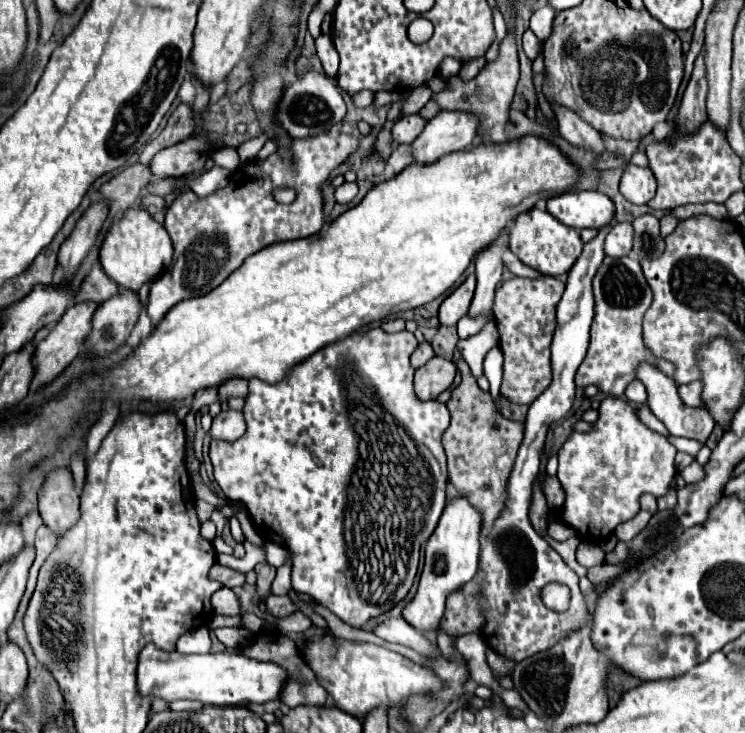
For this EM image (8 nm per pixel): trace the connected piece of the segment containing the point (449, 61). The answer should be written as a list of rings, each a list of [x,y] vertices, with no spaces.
[[[446,57],[446,59],[442,61],[442,65],[440,65],[440,77],[442,77],[442,79],[452,77],[452,75],[456,75],[456,73],[460,71],[460,67],[462,67],[462,61],[452,59],[452,57]]]

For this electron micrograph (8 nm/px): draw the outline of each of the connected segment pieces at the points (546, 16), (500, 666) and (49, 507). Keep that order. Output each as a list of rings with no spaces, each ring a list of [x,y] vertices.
[[[542,7],[538,9],[532,19],[530,19],[530,29],[534,31],[534,35],[540,39],[540,41],[546,41],[548,35],[552,33],[552,21],[556,17],[556,11],[552,7]]]
[[[488,649],[486,651],[486,657],[488,657],[488,665],[494,669],[494,675],[498,677],[498,673],[502,675],[510,675],[512,669],[514,669],[514,661],[508,661],[506,657],[500,657],[496,651]]]
[[[68,467],[54,469],[46,475],[46,481],[38,491],[38,511],[56,537],[78,521],[78,491]]]

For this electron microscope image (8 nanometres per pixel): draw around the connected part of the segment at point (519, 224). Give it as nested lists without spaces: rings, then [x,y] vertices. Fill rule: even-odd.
[[[532,209],[528,213],[518,215],[516,223],[512,225],[512,231],[508,231],[510,241],[508,247],[510,251],[528,267],[536,269],[542,275],[552,275],[558,277],[562,273],[568,273],[570,267],[576,263],[576,259],[582,253],[582,239],[580,233],[560,221],[556,221],[548,211]]]

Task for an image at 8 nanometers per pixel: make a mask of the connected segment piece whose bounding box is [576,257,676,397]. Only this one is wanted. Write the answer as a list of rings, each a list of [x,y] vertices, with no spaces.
[[[606,257],[594,277],[594,299],[596,307],[590,329],[590,347],[588,355],[578,367],[576,387],[582,389],[586,385],[596,385],[606,395],[622,397],[626,385],[636,379],[638,365],[646,361],[654,363],[656,369],[664,371],[664,375],[672,379],[676,365],[664,359],[656,359],[656,355],[648,351],[642,339],[642,319],[648,307],[652,305],[652,289],[644,279],[640,263],[630,257]]]

